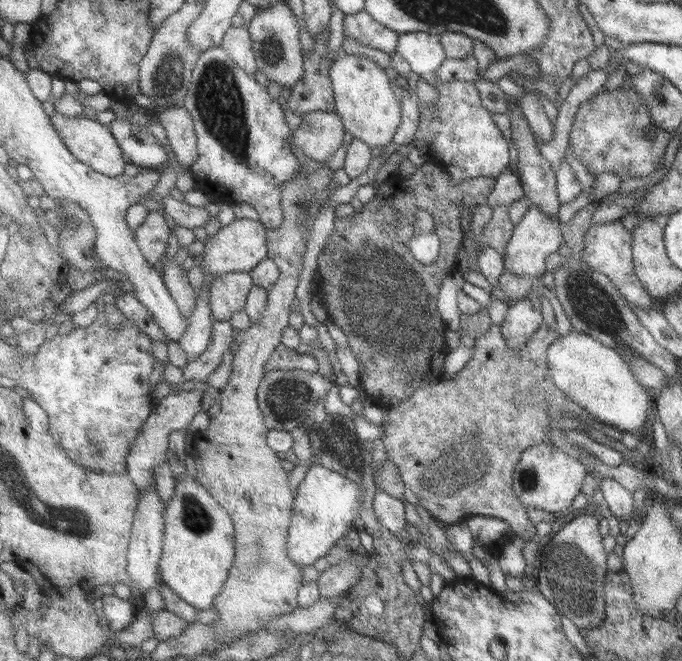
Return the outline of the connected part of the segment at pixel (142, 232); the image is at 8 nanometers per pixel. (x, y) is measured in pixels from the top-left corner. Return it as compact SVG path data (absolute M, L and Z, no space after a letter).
M151 211L143 224L134 231L139 249L151 265L157 264L165 256L171 230L162 212Z

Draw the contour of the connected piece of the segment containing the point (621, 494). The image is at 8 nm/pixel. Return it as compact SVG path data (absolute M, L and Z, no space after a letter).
M601 478L597 486L601 490L601 496L605 500L605 506L611 513L611 517L618 522L625 522L635 517L635 508L632 506L632 493L621 487L612 478Z

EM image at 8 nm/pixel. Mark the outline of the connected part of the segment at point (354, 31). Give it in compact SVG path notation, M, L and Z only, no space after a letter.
M363 10L354 15L344 15L344 33L355 38L360 44L395 53L400 34L377 22L371 14Z

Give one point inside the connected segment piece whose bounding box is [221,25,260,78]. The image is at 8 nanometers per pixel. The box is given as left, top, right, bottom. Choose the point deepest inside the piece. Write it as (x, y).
(237, 43)

